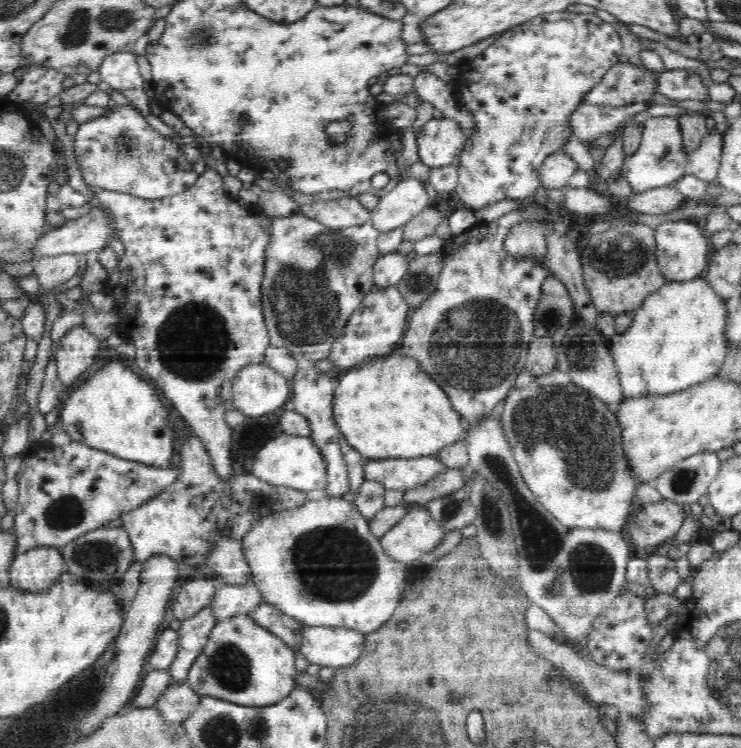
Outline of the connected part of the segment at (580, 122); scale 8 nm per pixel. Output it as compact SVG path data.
M582 102L571 115L574 138L588 142L616 131L631 117L647 110L650 102L636 102L624 107L598 106Z

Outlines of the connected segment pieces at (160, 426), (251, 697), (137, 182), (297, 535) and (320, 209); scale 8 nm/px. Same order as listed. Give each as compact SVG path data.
M110 362L93 376L89 376L84 384L78 386L68 396L58 414L61 428L68 433L68 436L74 442L85 444L90 448L107 452L124 460L140 462L150 466L166 467L166 462L174 456L176 430L170 423L171 409L168 409L169 406L164 405L158 399L156 392L157 388L142 376L139 376L132 364L128 364L128 368L126 368L120 362Z
M248 615L219 621L204 650L190 666L186 682L201 698L212 696L244 707L268 707L289 696L296 685L295 652Z
M116 106L111 110L109 109L109 112L104 114L102 117L79 125L76 135L73 136L74 153L76 155L76 163L80 165L83 180L89 187L100 187L104 190L110 190L112 192L122 192L129 195L134 195L138 199L158 200L168 196L174 196L174 194L180 194L180 192L184 192L186 188L192 186L196 182L196 179L199 175L196 173L196 171L194 171L192 162L186 159L186 156L180 151L179 146L172 139L164 137L160 132L154 130L154 128L152 128L152 126L146 122L145 117L146 113L140 112L140 110L136 108L129 106Z
M324 497L319 500L306 500L299 507L285 510L276 514L262 515L253 525L252 528L243 536L242 546L246 563L250 566L253 584L261 593L264 603L268 603L279 608L284 614L295 618L304 626L314 627L345 627L358 632L372 633L383 627L395 610L400 606L404 597L404 592L408 584L408 567L402 562L396 562L388 557L381 545L380 538L376 538L369 529L369 522L356 508L352 499L342 497Z
M351 196L308 202L299 207L306 217L319 221L330 229L363 226L371 223L371 212Z

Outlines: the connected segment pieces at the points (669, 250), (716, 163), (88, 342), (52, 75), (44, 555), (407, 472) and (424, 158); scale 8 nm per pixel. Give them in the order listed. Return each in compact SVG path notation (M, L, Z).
M682 220L665 221L656 227L655 243L659 271L666 280L684 282L684 280L692 280L696 276L704 275L707 270L712 246L696 223Z
M710 131L703 138L701 146L689 156L687 167L689 171L697 172L700 179L706 182L717 180L717 174L722 163L724 139L722 134Z
M74 323L74 326L63 334L54 352L54 360L56 367L58 367L58 379L60 379L63 386L74 385L80 375L84 374L86 369L94 364L94 358L100 352L100 341L88 331L84 324L79 323Z
M30 65L26 72L19 74L18 85L8 94L7 101L45 105L63 92L66 78L63 72L54 68Z
M38 547L14 557L8 573L10 587L40 593L67 577L62 553L54 547Z
M438 455L420 458L384 458L384 460L364 460L364 480L376 480L384 488L399 491L424 486L447 466Z
M433 118L416 136L420 161L430 169L456 164L467 142L461 125L448 118Z

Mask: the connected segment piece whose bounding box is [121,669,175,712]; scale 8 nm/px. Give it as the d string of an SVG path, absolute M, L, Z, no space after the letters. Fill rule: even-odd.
M148 669L148 673L144 676L144 679L140 682L140 690L138 694L134 696L134 701L123 707L121 712L129 710L130 708L153 708L156 707L157 701L160 696L163 696L164 690L168 686L175 684L174 679L168 676L168 669L166 670L156 670Z

